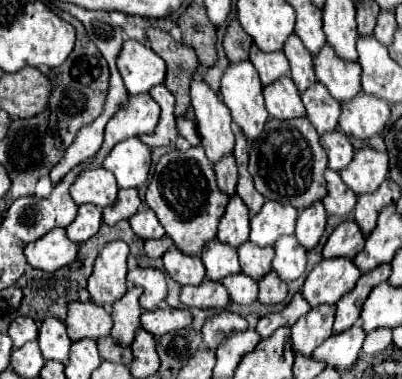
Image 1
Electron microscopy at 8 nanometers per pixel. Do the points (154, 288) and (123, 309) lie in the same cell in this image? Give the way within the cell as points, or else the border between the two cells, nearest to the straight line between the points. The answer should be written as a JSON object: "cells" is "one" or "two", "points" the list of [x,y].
{"cells":"two","points":[[129,286],[138,285],[140,286],[140,288],[144,289],[143,294],[139,299],[139,303],[141,304],[142,310]]}

